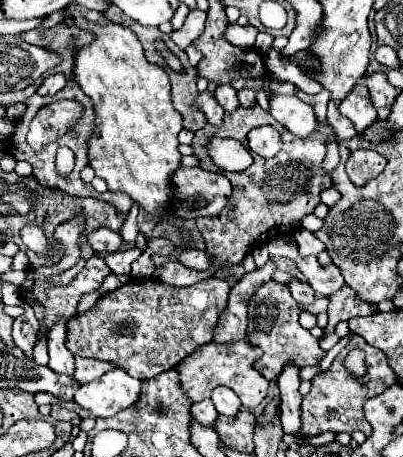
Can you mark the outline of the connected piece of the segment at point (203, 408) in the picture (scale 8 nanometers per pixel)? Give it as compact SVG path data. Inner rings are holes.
M211 400L195 402L195 406L191 406L191 408L193 408L193 418L195 418L199 424L203 424L203 426L213 426L213 422L215 422L217 416L219 416Z

